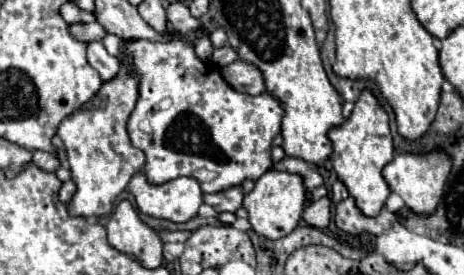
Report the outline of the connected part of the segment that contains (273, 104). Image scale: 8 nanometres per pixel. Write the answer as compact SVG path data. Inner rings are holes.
M171 31L169 41L145 41L137 39L127 43L125 39L119 39L117 35L105 35L103 39L105 49L121 59L121 47L127 47L129 55L133 57L135 71L141 75L139 81L139 99L137 105L129 117L127 131L131 137L131 143L139 147L147 155L145 163L145 175L151 183L167 183L181 175L193 175L197 169L207 169L217 173L217 179L207 181L205 193L219 193L223 189L241 185L245 179L257 181L267 169L274 168L279 171L297 173L303 177L306 192L310 194L315 188L323 185L323 179L316 169L311 168L305 161L299 158L286 156L281 161L274 163L271 159L271 141L281 131L281 119L283 109L275 97L269 93L263 95L247 95L235 91L221 75L219 65L205 63L195 55L195 47L185 41L177 31ZM149 117L149 127L143 129L141 123Z

